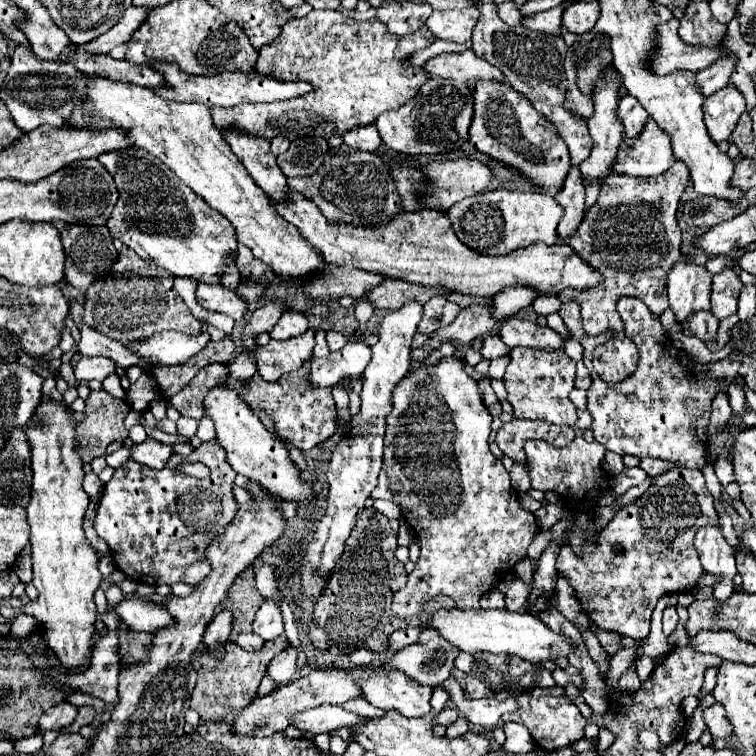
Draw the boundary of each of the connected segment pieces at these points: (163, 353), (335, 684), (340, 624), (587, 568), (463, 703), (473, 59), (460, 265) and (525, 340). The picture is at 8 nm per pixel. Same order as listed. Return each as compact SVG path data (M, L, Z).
M156 332L150 338L144 340L132 340L126 344L128 350L132 350L136 356L150 360L154 364L182 364L192 354L200 352L200 348L206 346L210 336L202 332L200 336L186 336L182 332Z
M312 670L308 676L298 678L286 686L278 686L272 694L254 698L252 704L248 704L236 718L234 718L234 730L240 736L272 736L274 732L280 732L288 726L288 720L294 716L294 712L300 712L304 708L320 706L320 704L342 704L350 698L360 696L360 688L350 676L344 676L344 672L320 672Z
M362 508L356 516L356 526L346 540L346 548L330 574L324 594L314 608L314 622L310 624L308 636L316 648L334 654L350 654L362 646L378 654L388 650L388 636L398 628L388 604L406 584L404 564L394 556L396 546L396 534L390 528L390 520L376 508Z
M672 468L662 472L660 476L652 478L652 486L648 492L644 492L638 500L634 500L630 506L620 508L614 518L608 522L606 528L602 528L600 538L586 538L584 540L584 556L578 560L570 546L562 546L556 568L564 572L570 586L574 588L584 612L588 618L604 630L618 632L622 636L630 638L646 638L650 632L650 616L656 606L656 602L664 594L676 594L676 592L688 592L696 586L698 578L702 576L700 560L696 556L694 548L694 536L676 536L676 532L682 532L686 528L702 528L704 524L712 524L712 520L718 520L714 498L708 492L704 484L704 476L696 468Z
M450 676L442 684L452 700L455 706L458 706L460 714L470 722L470 724L476 724L476 726L484 726L484 728L494 728L500 720L502 714L506 712L514 712L518 710L518 696L508 696L506 700L496 700L496 698L480 698L480 700L470 700L470 698L464 698L462 688L454 677Z
M464 50L464 52L456 52L456 54L440 54L436 58L430 58L424 64L424 70L430 76L452 78L452 80L460 80L460 82L468 82L468 80L476 80L476 78L504 80L504 76L500 76L500 70L496 66L478 58L472 50Z
M292 192L288 206L276 204L280 216L294 224L300 234L320 252L326 264L352 266L368 272L386 274L390 278L402 278L426 286L442 286L476 296L496 296L508 286L528 286L540 296L556 296L566 288L590 290L598 286L604 276L582 260L568 244L532 244L528 248L514 250L504 256L478 254L466 248L456 234L444 212L424 208L420 212L400 212L392 222L384 226L352 226L352 224L328 224L316 204L308 198Z
M508 316L502 318L500 322L500 338L504 340L504 344L508 348L514 346L540 346L540 348L552 348L558 350L564 344L562 334L558 334L556 330L548 328L548 326L538 326L530 320L522 320L518 316Z

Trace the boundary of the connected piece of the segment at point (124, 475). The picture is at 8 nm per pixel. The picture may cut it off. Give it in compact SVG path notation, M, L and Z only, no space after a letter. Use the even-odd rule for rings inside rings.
M218 440L205 442L194 449L186 458L174 454L168 462L168 468L164 468L164 470L152 470L148 466L136 464L134 460L128 460L126 464L116 468L112 480L104 486L102 498L98 502L98 512L94 518L94 528L96 528L98 536L108 542L116 566L130 580L134 580L138 584L150 584L150 586L158 586L158 584L172 586L178 582L198 586L200 580L204 580L204 576L208 576L208 572L212 570L210 560L206 558L206 548L236 518L238 502L232 492L234 478L236 478L236 472L228 464L226 452ZM186 461L190 463L201 462L207 465L210 469L210 478L196 480L196 478L174 472L174 468L180 462Z

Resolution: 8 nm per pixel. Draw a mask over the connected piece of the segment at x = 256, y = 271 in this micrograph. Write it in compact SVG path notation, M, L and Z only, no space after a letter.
M238 244L238 256L236 256L236 266L242 276L256 276L262 278L266 284L274 280L274 272L268 264L260 262L256 256L252 256L252 250L244 244Z

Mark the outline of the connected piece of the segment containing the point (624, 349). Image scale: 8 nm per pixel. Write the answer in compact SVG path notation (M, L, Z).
M608 340L594 350L594 370L606 382L628 378L638 362L638 348L628 340Z

